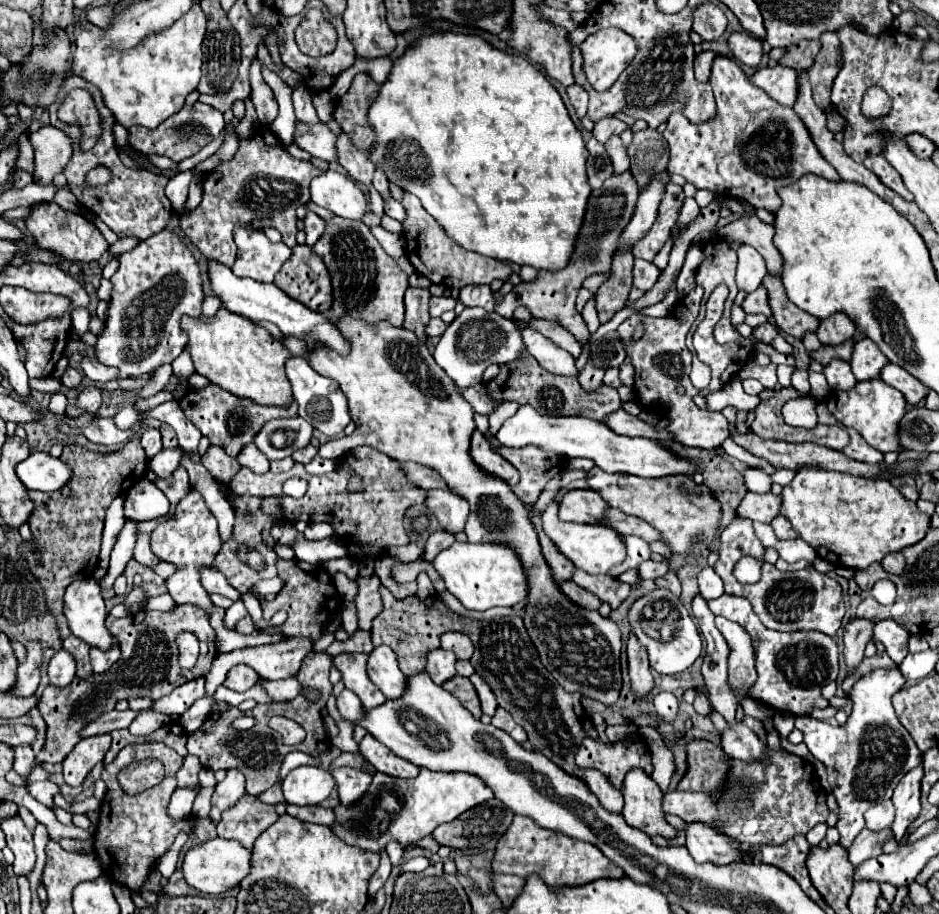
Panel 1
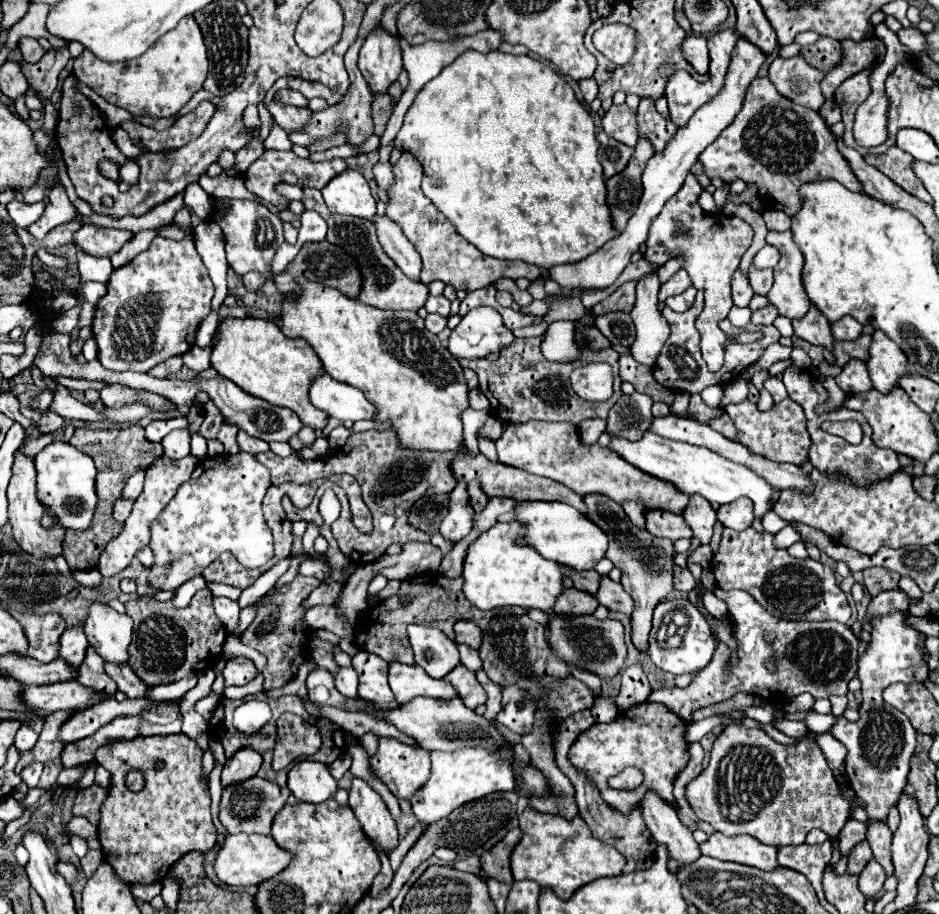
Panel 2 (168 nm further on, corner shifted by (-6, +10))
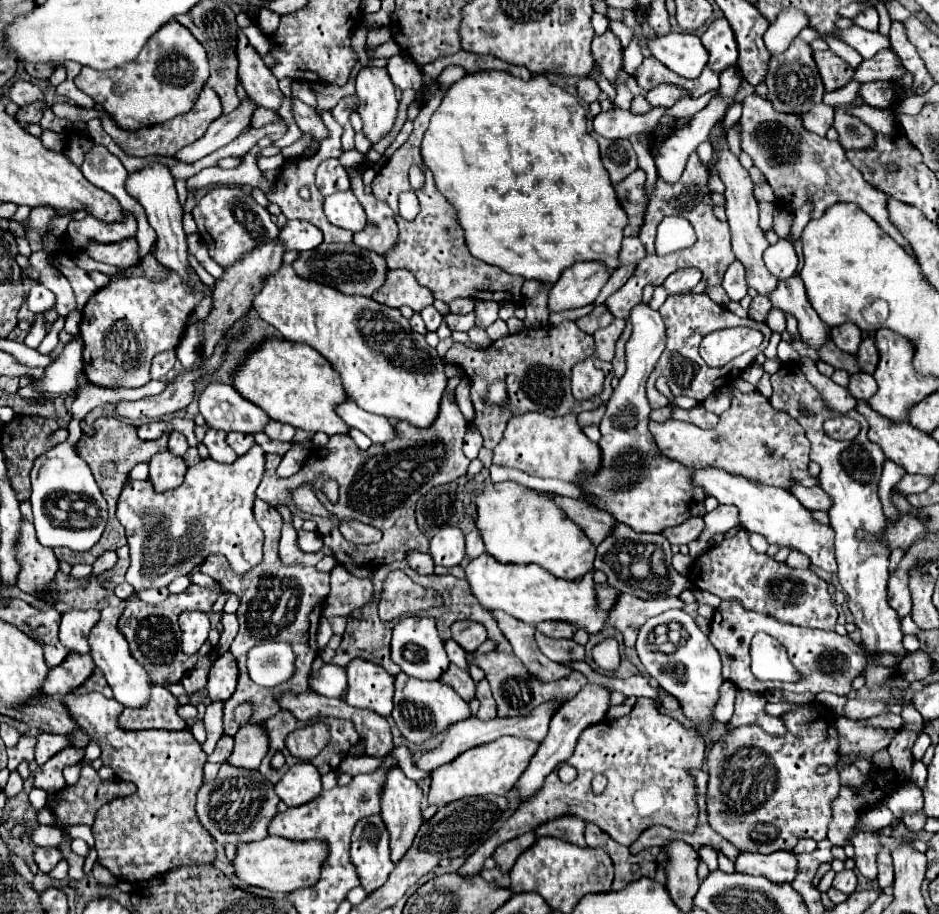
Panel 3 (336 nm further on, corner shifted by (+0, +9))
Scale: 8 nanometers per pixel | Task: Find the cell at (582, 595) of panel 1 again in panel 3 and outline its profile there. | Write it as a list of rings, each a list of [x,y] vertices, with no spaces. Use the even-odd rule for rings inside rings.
[[[545,621],[545,623],[539,623],[535,629],[545,637],[553,637],[553,639],[573,639],[577,631],[573,625],[563,621]]]

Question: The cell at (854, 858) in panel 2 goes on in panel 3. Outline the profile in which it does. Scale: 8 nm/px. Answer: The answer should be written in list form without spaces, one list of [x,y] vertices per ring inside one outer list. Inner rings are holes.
[[[841,871],[841,873],[837,873],[835,879],[833,879],[833,887],[835,887],[837,891],[841,891],[841,893],[851,895],[851,893],[855,891],[855,887],[857,887],[857,877],[855,877],[855,873],[853,873],[853,871]]]

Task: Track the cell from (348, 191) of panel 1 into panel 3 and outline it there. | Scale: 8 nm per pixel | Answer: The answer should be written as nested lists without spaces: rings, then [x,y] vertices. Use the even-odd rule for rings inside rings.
[[[341,191],[341,193],[329,195],[325,199],[323,209],[325,209],[327,219],[341,229],[357,233],[367,227],[365,211],[361,203],[357,201],[357,197],[353,195],[353,191]]]

